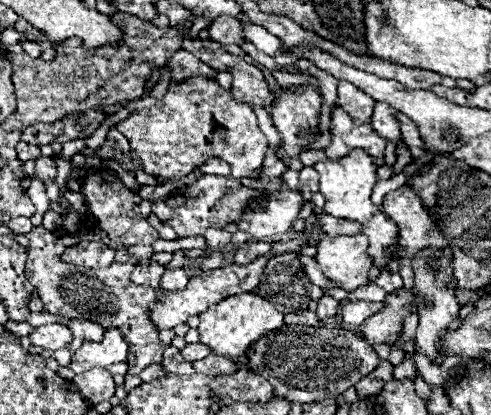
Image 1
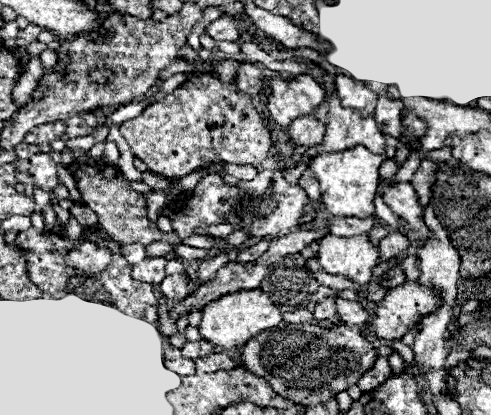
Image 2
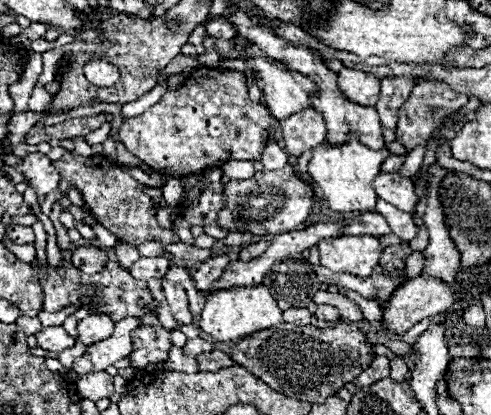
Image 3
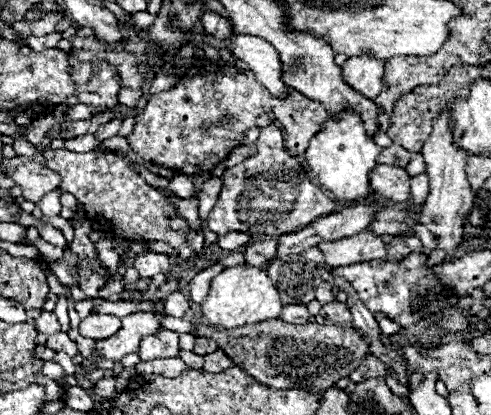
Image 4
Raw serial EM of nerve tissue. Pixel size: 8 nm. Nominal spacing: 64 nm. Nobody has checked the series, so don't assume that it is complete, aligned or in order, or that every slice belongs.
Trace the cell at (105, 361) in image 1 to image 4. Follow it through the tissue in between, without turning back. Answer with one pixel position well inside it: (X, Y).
(136, 325)

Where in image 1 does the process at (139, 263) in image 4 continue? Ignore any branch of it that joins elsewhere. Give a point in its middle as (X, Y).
(150, 274)

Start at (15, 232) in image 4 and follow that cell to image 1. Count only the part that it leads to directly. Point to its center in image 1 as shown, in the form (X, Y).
(106, 297)

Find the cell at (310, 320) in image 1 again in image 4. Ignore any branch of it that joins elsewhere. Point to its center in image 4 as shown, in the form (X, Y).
(295, 315)

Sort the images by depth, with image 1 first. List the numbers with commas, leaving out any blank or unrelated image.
1, 2, 3, 4

